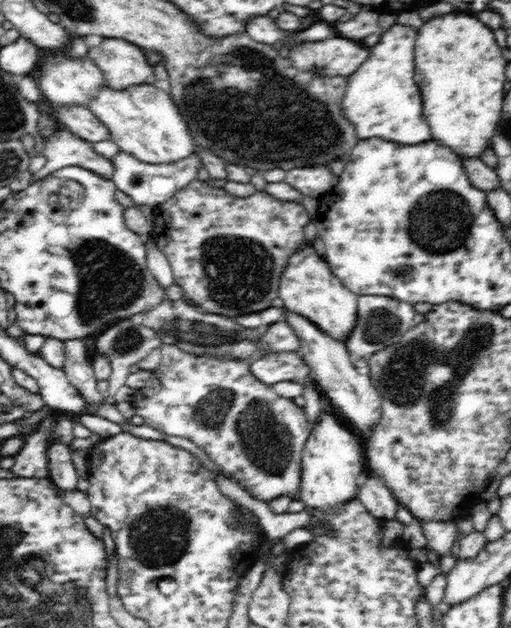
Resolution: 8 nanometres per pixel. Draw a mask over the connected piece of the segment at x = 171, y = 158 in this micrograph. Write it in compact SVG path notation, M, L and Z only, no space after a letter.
M107 84L101 86L87 102L87 107L94 113L104 126L108 127L112 142L116 143L120 151L132 154L141 162L150 164L170 164L170 162L178 162L183 158L191 156L195 153L197 147L189 127L179 107L174 102L171 94L159 89L153 84L137 84L129 86L124 90L114 90Z

